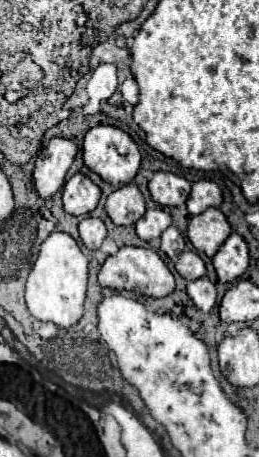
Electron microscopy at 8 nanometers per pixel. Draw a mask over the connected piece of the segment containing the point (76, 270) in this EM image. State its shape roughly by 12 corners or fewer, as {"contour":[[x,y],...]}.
{"contour":[[68,232],[40,244],[28,310],[70,328],[82,316],[88,260]]}

